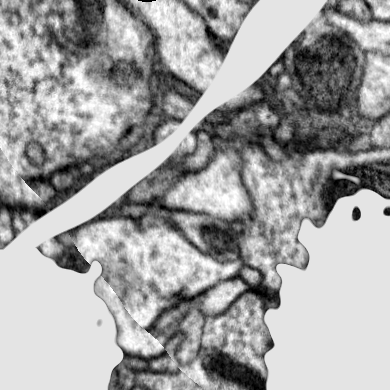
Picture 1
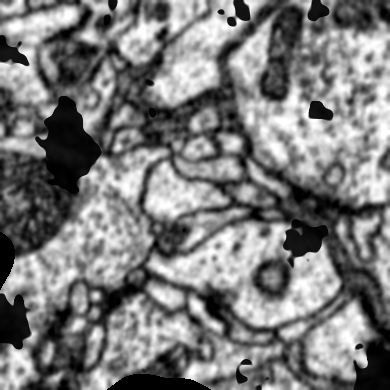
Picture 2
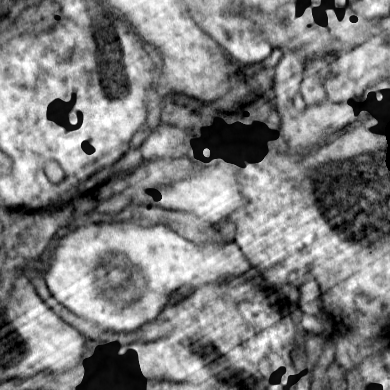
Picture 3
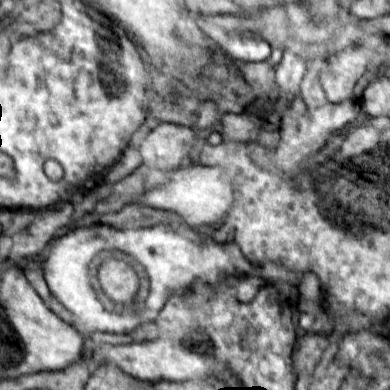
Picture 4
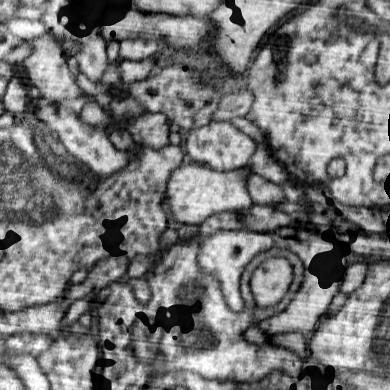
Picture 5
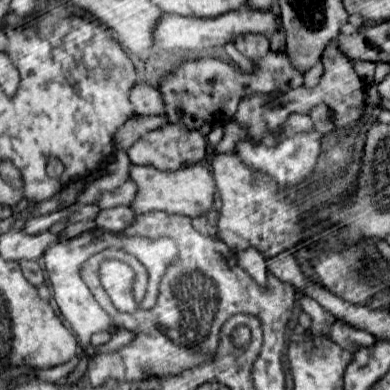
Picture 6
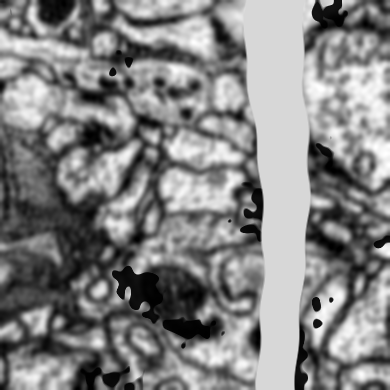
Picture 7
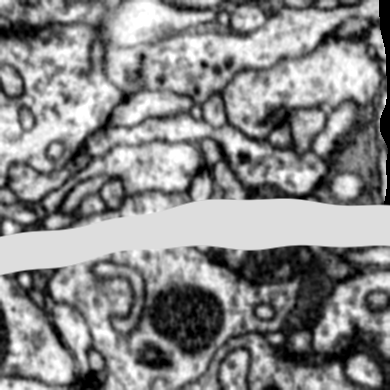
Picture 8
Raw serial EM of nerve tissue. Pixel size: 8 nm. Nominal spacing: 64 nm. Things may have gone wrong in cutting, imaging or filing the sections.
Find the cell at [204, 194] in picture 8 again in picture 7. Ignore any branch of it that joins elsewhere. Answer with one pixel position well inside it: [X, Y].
[149, 223]

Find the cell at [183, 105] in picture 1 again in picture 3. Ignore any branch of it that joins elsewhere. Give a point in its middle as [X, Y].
[176, 115]

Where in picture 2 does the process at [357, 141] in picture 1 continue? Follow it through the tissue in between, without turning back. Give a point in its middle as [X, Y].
[25, 129]

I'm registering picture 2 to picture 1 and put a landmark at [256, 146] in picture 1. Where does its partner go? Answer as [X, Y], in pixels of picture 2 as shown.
[127, 153]

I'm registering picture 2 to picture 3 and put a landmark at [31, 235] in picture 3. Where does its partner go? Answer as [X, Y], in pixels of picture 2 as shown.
[358, 235]

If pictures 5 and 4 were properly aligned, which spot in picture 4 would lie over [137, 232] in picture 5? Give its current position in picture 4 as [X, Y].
[252, 232]

